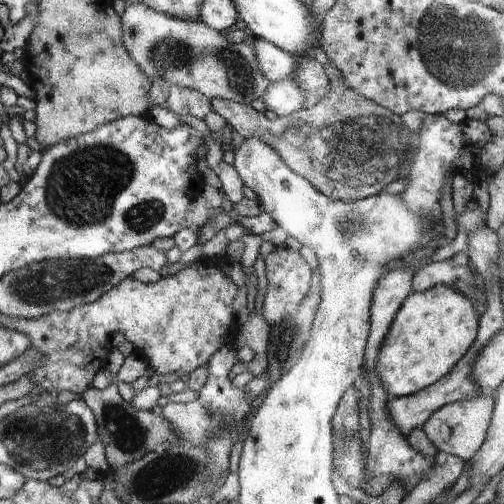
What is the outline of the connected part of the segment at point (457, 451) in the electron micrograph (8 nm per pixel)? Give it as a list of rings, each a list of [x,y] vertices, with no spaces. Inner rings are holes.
[[[480,390],[475,398],[445,405],[425,425],[422,430],[438,451],[458,456],[466,464],[475,457],[487,439],[491,418],[494,416],[495,401],[492,392]]]

